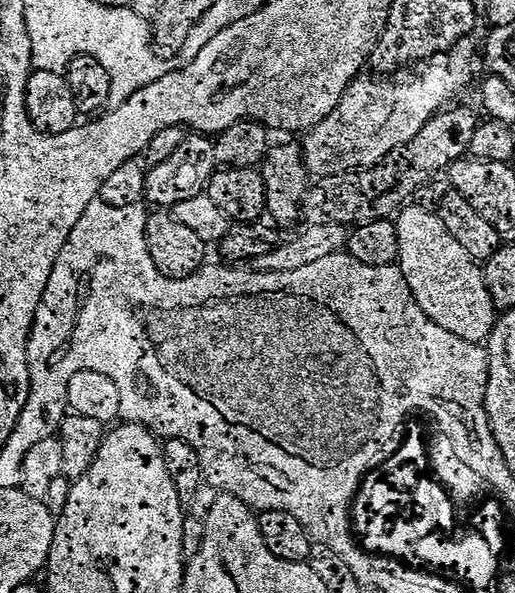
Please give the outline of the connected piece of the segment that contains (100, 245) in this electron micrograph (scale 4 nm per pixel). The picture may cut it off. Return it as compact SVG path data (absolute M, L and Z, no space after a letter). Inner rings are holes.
M95 202L85 208L85 213L77 220L77 225L69 232L65 245L57 257L52 257L47 279L39 292L39 299L33 312L33 323L37 326L37 336L49 336L49 332L57 332L57 340L65 340L65 336L77 336L77 360L87 366L86 372L107 374L119 390L120 419L130 424L141 424L150 432L161 438L182 440L193 445L199 457L199 468L204 479L210 485L226 484L224 493L237 496L244 504L254 510L270 512L279 510L299 518L305 531L312 534L320 543L331 550L336 548L353 548L345 537L345 496L351 490L354 473L341 468L352 456L357 456L369 449L371 442L376 442L380 436L387 434L397 424L401 412L409 408L409 396L413 392L425 392L429 396L429 388L425 388L425 372L433 372L433 384L441 384L445 376L453 380L453 384L465 384L465 396L461 396L461 404L449 404L449 412L453 408L465 408L465 412L485 416L485 383L489 377L489 358L486 349L481 344L472 344L455 334L448 332L443 326L437 326L423 314L423 310L415 302L401 269L393 264L364 264L348 254L325 254L315 260L291 270L277 272L259 272L247 270L245 266L229 264L206 263L200 266L192 275L183 279L173 280L162 274L149 256L145 246L145 229L140 219L136 220L128 207L116 208L114 205ZM73 296L93 296L93 300L73 300ZM133 296L145 296L145 304L161 306L161 308L205 308L205 326L193 328L193 346L189 352L171 352L167 358L155 358L153 354L135 352L135 334L133 334L133 314L135 300ZM69 316L73 316L73 332L69 332ZM401 372L421 372L421 388L417 388L417 376L405 376L405 388L401 388Z

